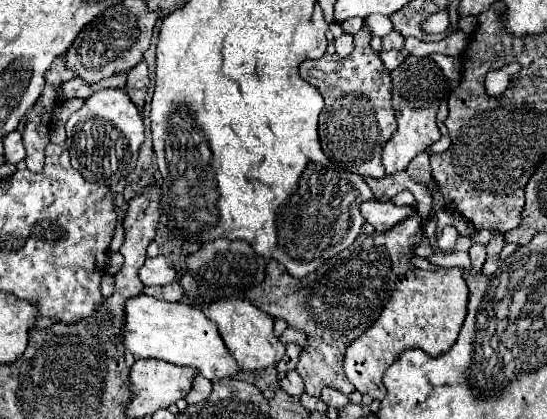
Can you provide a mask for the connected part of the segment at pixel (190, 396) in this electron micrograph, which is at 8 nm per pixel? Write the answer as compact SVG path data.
M197 375L193 379L193 387L191 387L191 391L187 393L185 399L187 399L187 403L199 403L199 401L207 399L209 393L211 393L211 381L207 381L205 377Z

